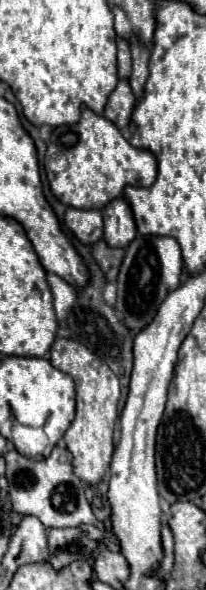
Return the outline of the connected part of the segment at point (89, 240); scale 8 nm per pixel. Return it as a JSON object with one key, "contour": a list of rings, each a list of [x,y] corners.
{"contour":[[[69,207],[65,211],[63,219],[65,227],[83,243],[83,245],[95,245],[103,237],[103,219],[101,211],[95,209],[73,209]]]}

